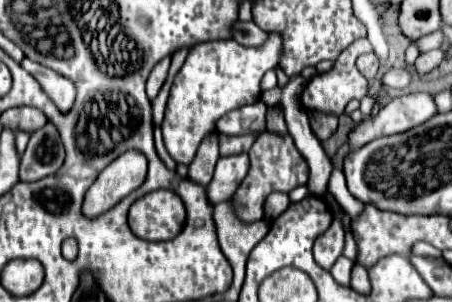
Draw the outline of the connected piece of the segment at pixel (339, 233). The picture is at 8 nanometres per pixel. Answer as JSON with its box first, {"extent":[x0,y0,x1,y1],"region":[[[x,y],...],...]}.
{"extent":[313,217,345,269],"region":[[[335,217],[331,227],[318,237],[313,245],[314,259],[323,269],[329,269],[335,263],[335,257],[343,253],[343,239],[345,239],[345,231],[339,219]]]}

